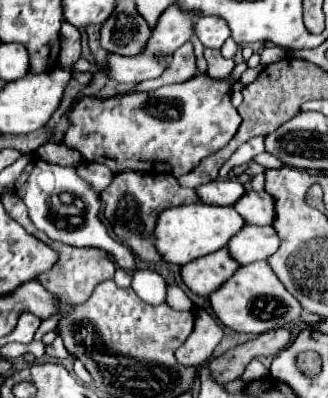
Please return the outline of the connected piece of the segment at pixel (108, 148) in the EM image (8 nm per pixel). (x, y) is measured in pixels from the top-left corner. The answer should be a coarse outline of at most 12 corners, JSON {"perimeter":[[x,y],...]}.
{"perimeter":[[199,74],[83,96],[63,144],[125,170],[189,174],[241,116]]}

